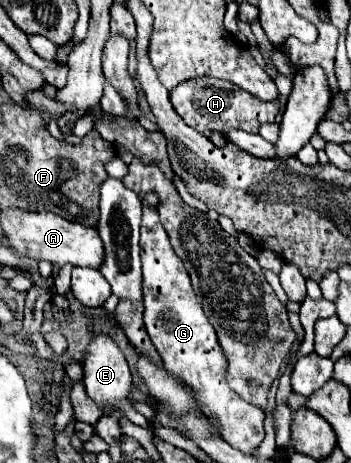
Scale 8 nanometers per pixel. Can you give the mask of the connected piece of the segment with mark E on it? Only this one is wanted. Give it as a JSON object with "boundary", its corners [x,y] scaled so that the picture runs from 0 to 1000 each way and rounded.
{"boundary":[[[276,721],[259,730],[242,760],[236,825],[248,851],[282,881],[293,881],[299,868],[328,877],[333,864],[362,860],[373,838],[373,803],[350,760],[316,726]]]}

